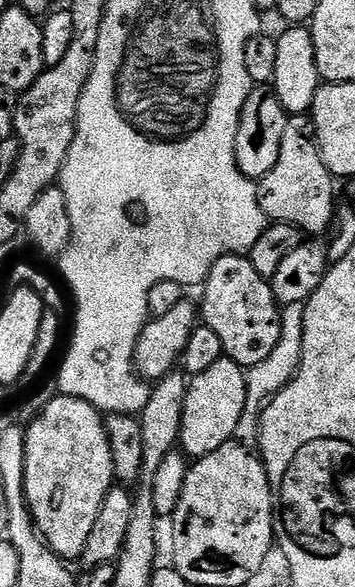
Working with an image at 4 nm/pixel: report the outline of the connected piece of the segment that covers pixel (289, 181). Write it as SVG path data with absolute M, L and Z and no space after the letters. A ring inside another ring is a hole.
M305 116L290 117L283 128L283 144L279 144L279 160L275 160L275 168L257 182L259 204L266 219L270 223L286 222L305 236L321 236L335 222L333 185L335 179L317 151L312 121Z

